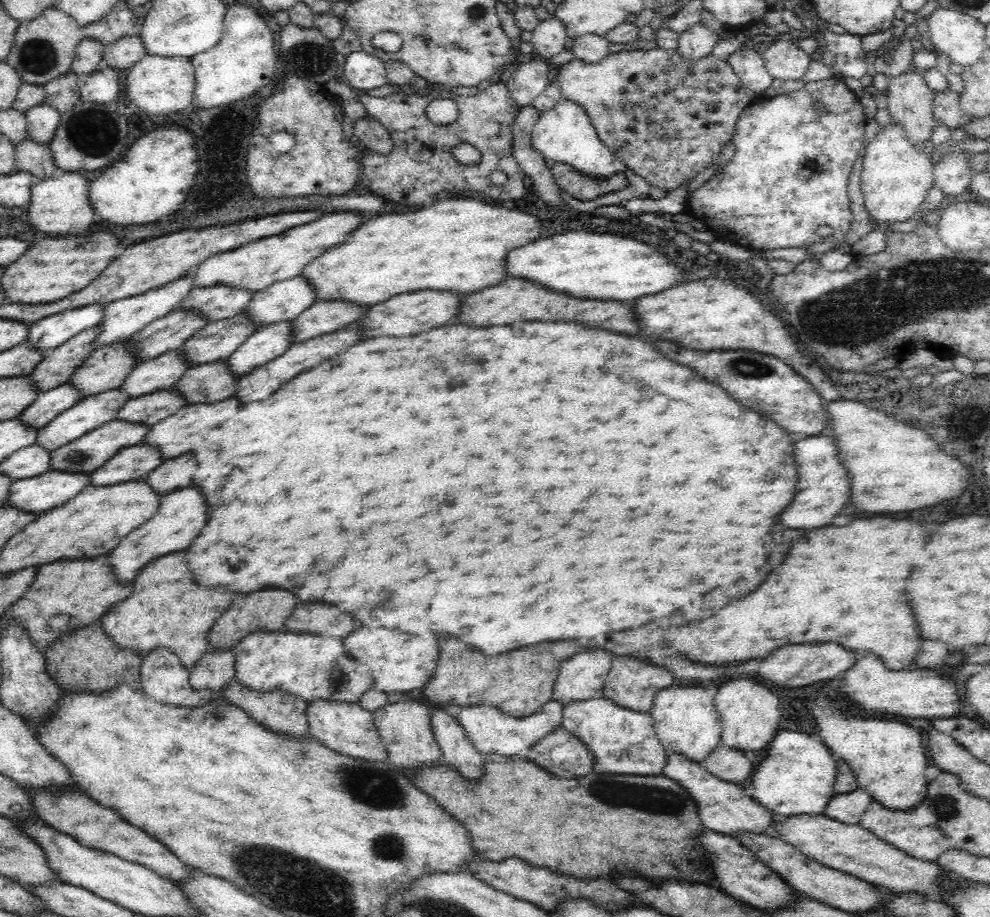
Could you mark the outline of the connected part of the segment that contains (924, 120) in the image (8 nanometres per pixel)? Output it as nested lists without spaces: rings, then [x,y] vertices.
[[[908,70],[899,76],[889,78],[887,89],[888,112],[891,114],[891,120],[899,122],[906,131],[908,139],[912,145],[923,145],[933,134],[935,127],[935,118],[932,109],[932,102],[936,98],[937,91],[930,89],[928,82],[924,81],[923,74]]]

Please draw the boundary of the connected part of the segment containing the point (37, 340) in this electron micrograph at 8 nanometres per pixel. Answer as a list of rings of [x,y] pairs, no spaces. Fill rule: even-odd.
[[[95,302],[75,309],[65,309],[31,323],[27,340],[36,350],[48,352],[68,342],[80,331],[98,326],[105,308],[112,302]]]

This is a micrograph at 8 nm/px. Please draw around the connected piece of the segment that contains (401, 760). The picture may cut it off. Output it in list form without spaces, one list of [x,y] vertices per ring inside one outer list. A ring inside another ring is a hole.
[[[412,699],[397,702],[387,701],[382,708],[372,712],[372,722],[387,750],[387,760],[402,772],[412,774],[420,766],[442,759],[440,747],[436,743],[430,726],[431,709],[432,707],[426,706],[425,703]]]

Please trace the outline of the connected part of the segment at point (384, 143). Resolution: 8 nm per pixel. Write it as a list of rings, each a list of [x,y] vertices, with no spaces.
[[[368,114],[356,120],[353,131],[359,140],[360,148],[369,148],[378,154],[388,154],[392,150],[393,141],[389,132]]]

